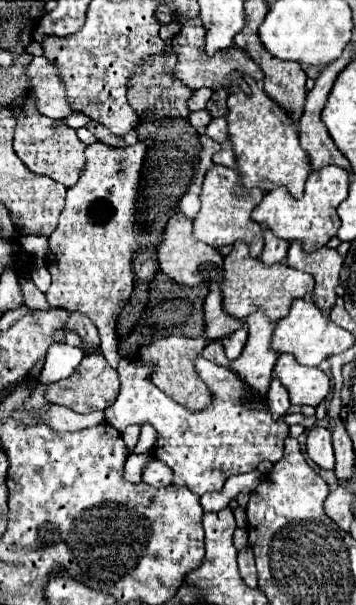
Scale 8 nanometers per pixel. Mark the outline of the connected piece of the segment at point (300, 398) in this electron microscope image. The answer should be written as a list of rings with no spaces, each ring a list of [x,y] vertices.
[[[279,354],[273,378],[287,388],[291,404],[319,406],[329,392],[329,376],[319,368],[297,364],[291,354]]]

